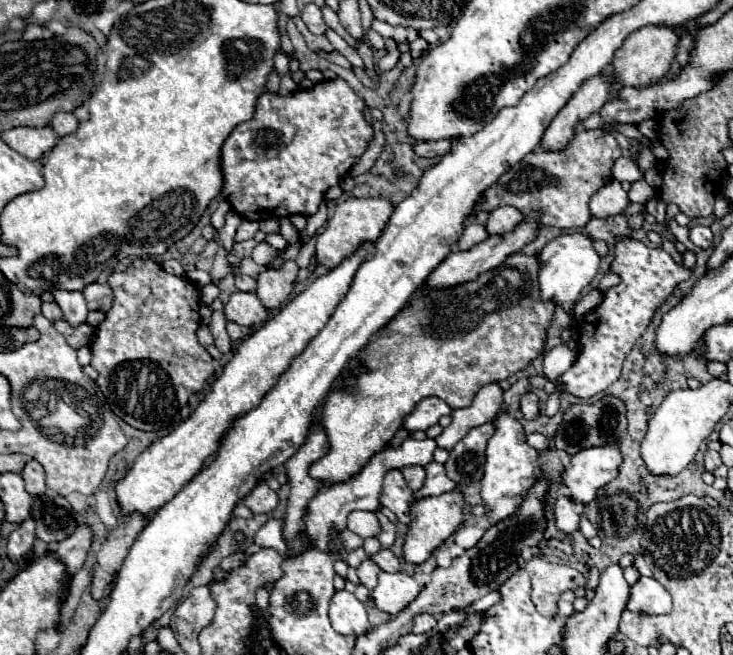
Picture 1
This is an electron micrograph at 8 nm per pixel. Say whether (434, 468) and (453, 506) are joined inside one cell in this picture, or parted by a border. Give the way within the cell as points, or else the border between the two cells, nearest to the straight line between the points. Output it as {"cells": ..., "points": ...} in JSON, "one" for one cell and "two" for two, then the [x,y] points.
{"cells":"two","points":[[414,500],[421,500],[425,497],[438,497],[439,495],[443,495],[443,493],[448,493],[449,491],[453,491],[453,489],[457,488]]}

